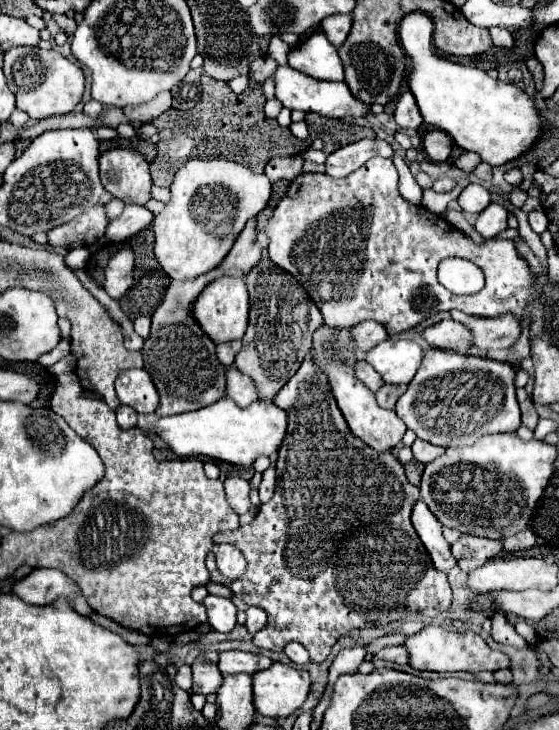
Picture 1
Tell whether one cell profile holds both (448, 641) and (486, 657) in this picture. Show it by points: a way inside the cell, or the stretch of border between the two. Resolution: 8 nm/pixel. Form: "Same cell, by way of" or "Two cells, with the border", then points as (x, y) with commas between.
Same cell, by way of (469, 659)

